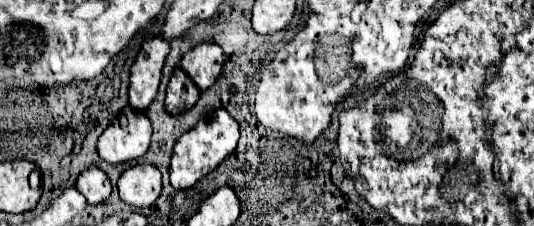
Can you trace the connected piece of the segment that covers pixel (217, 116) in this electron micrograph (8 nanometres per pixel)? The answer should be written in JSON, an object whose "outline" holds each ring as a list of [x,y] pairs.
{"outline":[[[218,109],[210,117],[200,119],[190,131],[186,131],[186,135],[182,135],[182,139],[178,139],[178,143],[174,143],[174,153],[172,153],[172,161],[170,161],[172,187],[188,189],[200,177],[214,171],[236,149],[238,137],[240,137],[238,123],[226,109]]]}

